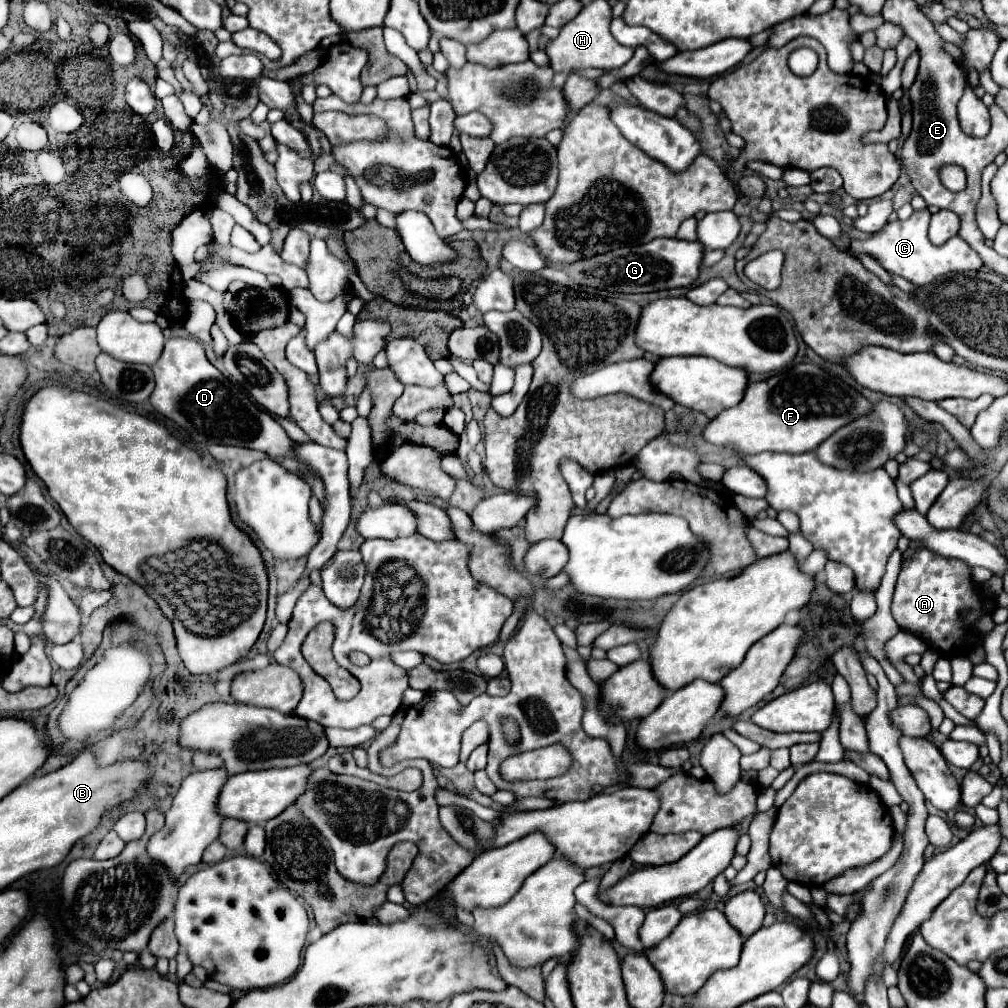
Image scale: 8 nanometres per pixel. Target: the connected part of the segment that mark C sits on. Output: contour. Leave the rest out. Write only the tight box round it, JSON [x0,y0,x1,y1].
[846,210,983,286]

